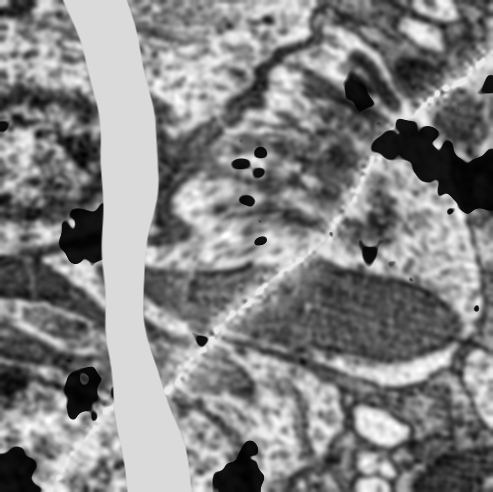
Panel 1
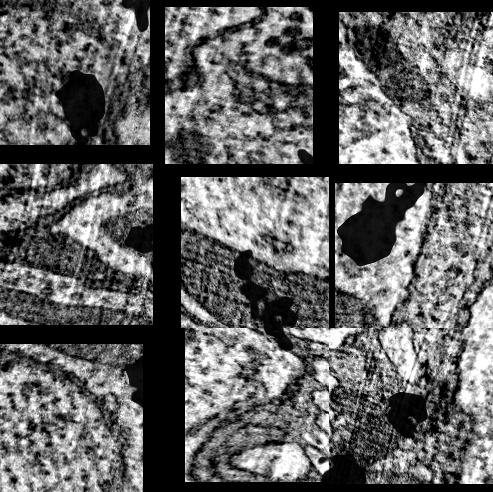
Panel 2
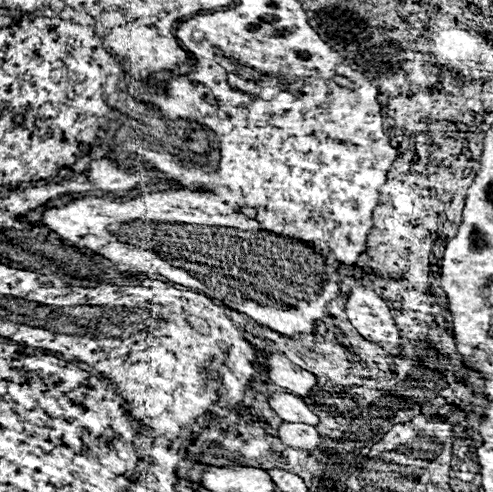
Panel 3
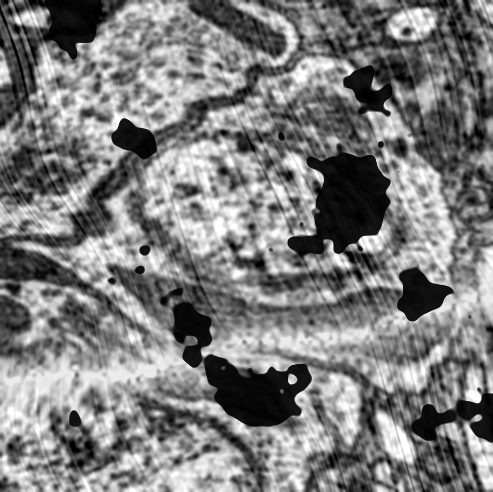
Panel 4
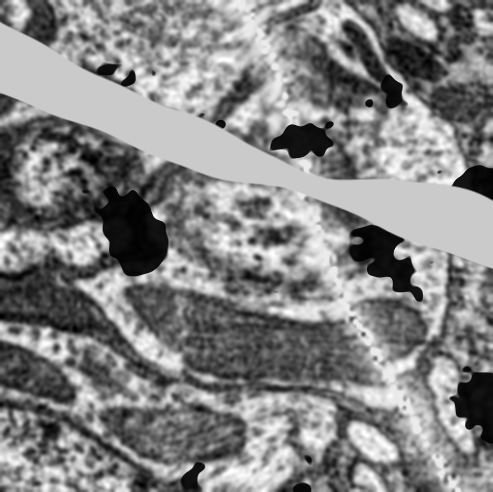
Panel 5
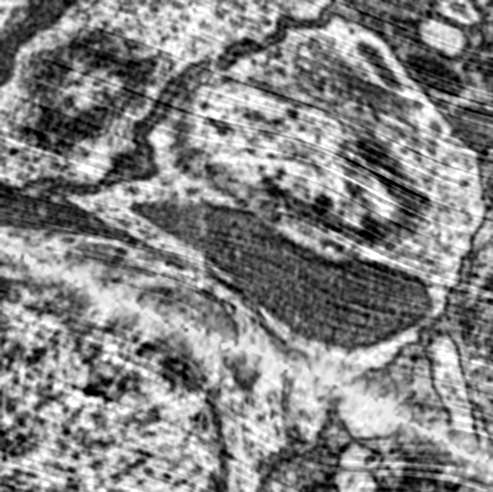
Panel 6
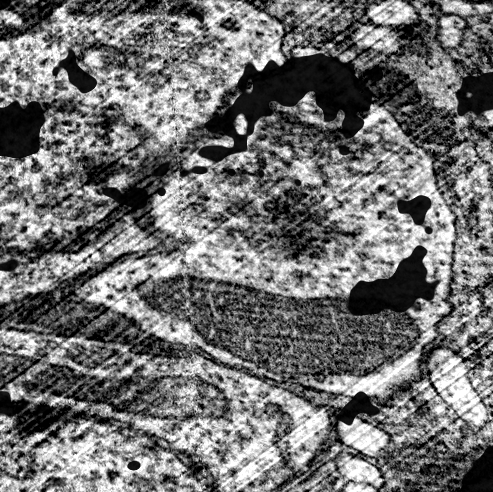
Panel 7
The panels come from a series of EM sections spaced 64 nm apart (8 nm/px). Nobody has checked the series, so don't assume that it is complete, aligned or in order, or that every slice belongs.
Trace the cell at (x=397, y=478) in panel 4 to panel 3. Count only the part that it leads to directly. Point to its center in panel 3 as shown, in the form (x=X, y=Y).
(x=289, y=407)

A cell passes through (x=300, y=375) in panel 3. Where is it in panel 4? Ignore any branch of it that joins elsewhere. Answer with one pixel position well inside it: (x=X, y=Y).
(x=393, y=439)

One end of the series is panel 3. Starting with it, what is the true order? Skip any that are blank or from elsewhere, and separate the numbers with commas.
3, 2, 7, 1, 5, 6, 4

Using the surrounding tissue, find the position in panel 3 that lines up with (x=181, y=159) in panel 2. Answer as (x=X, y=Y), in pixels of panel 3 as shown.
(x=193, y=162)

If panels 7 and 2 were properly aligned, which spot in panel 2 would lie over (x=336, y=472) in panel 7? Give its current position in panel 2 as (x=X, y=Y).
(x=317, y=406)

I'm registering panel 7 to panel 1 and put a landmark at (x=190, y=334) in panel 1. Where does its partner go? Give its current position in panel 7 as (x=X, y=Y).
(x=192, y=342)

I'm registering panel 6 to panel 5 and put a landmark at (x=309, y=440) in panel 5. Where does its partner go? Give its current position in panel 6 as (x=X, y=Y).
(x=294, y=416)

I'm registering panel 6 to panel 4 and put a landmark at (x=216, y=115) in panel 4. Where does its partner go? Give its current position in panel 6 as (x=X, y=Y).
(x=243, y=58)

